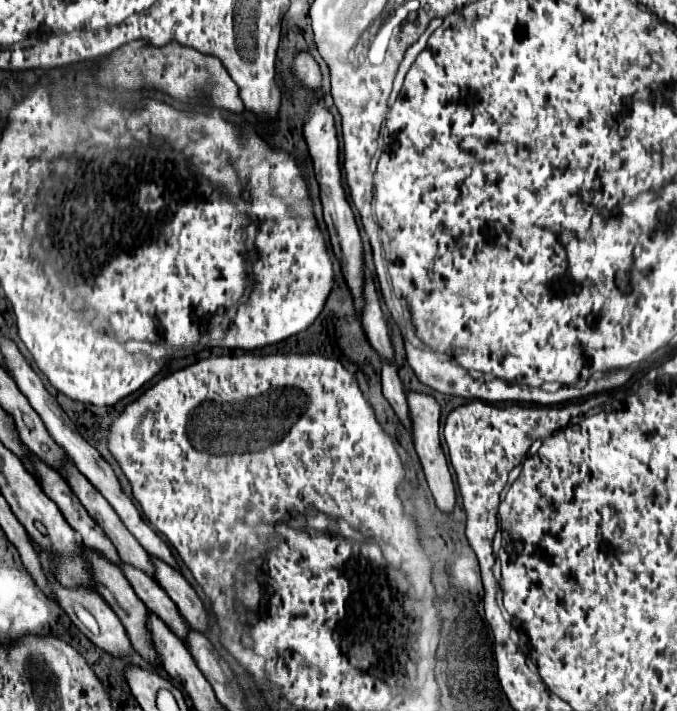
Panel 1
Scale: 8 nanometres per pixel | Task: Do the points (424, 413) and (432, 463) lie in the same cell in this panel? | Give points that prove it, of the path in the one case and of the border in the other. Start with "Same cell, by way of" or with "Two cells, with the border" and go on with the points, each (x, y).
Same cell, by way of (437, 462)

